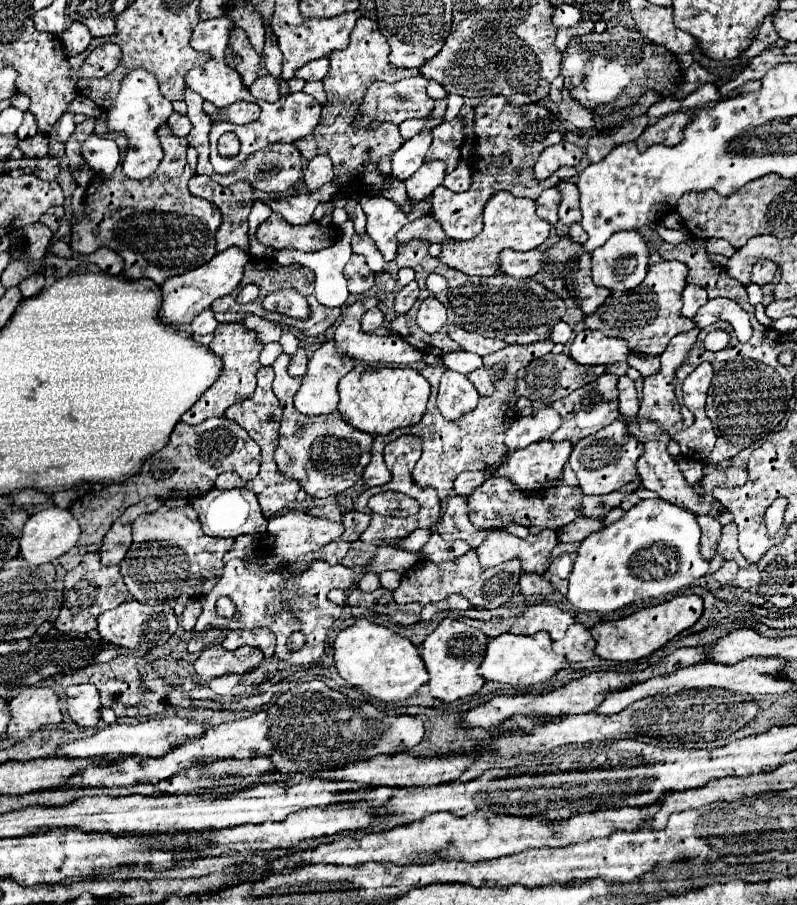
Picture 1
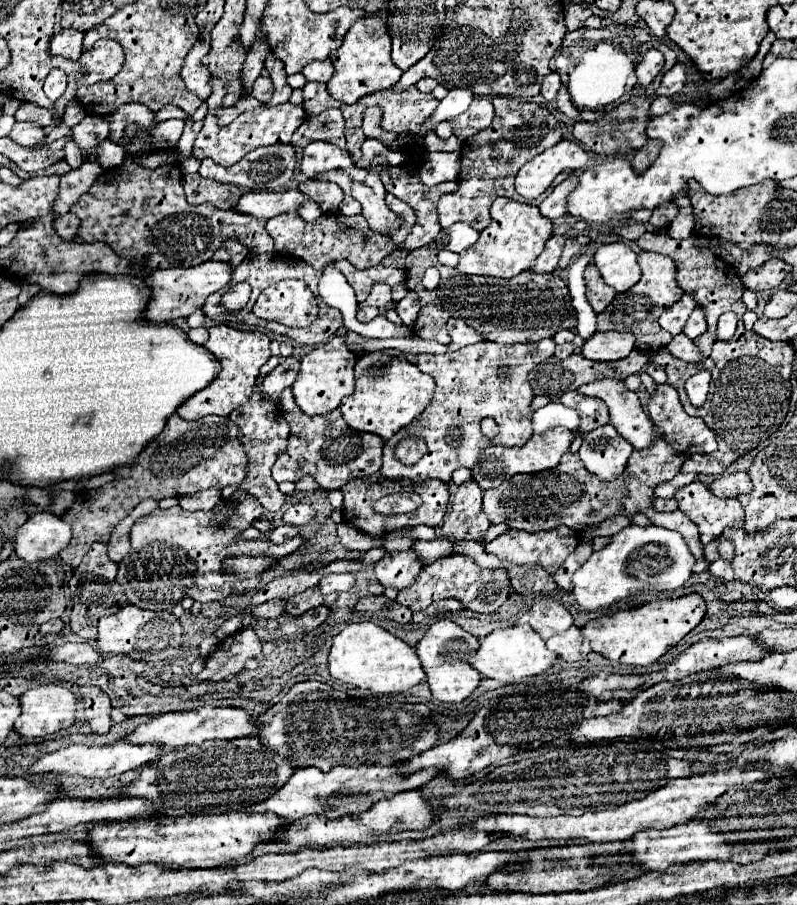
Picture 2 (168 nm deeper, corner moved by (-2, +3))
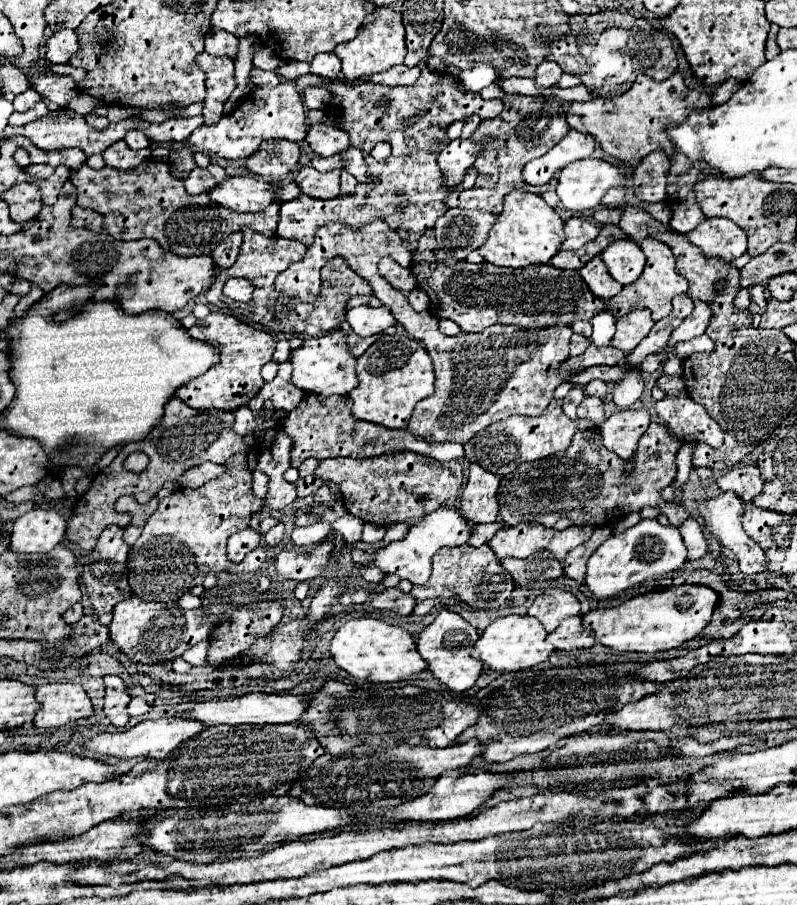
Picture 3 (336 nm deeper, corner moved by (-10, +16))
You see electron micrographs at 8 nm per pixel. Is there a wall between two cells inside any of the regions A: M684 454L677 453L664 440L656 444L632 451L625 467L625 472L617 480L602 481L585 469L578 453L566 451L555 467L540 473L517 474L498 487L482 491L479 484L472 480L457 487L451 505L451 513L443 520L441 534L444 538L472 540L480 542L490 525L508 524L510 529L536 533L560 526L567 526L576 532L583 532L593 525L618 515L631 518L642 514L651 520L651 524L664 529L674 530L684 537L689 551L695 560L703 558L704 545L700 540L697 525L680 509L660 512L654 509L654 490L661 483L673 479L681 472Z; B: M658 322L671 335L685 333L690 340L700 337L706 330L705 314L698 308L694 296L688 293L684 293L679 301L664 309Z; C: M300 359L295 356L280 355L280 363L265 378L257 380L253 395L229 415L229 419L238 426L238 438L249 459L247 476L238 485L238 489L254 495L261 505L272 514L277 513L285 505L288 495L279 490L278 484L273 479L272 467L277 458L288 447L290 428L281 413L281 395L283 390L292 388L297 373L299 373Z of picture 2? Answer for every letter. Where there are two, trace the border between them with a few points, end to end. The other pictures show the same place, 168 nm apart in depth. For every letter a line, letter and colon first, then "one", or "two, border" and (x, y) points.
A: two, border (484, 492), (481, 499), (482, 511), (492, 523)
B: two, border (698, 308), (695, 308), (688, 315), (682, 327), (682, 332)
C: two, border (264, 378), (260, 382), (259, 393), (279, 408)

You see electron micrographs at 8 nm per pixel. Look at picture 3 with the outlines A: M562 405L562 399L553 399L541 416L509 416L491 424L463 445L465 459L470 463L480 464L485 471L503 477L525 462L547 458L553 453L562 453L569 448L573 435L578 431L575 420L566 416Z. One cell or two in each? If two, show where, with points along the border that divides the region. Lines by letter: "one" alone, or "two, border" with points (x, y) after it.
A: one

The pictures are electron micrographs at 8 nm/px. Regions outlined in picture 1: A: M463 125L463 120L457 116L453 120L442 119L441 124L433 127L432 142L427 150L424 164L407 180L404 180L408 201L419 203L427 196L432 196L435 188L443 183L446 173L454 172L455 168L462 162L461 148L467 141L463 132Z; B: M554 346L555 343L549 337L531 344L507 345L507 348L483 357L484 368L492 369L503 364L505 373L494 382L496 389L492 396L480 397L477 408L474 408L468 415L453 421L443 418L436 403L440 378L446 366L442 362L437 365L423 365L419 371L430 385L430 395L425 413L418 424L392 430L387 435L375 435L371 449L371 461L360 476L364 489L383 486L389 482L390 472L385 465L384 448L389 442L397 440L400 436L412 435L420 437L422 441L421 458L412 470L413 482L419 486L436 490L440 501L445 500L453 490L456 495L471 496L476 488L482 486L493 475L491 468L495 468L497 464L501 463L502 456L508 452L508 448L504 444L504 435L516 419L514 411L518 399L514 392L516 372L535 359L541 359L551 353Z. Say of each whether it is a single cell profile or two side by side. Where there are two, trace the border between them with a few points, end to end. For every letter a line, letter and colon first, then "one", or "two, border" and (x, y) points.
A: two, border (424, 162), (438, 159), (446, 166), (446, 172)
B: two, border (490, 468), (486, 466), (480, 469), (463, 471), (454, 480), (454, 489)

